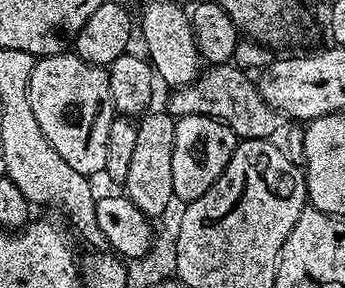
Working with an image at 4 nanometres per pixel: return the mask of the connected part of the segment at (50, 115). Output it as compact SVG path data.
M70 50L58 55L44 55L36 58L33 77L29 77L29 109L33 109L33 117L37 117L37 125L41 125L41 133L61 153L61 158L77 173L88 177L105 172L105 145L109 145L109 125L115 120L116 110L113 97L109 97L109 77L106 67L98 67L82 59Z

